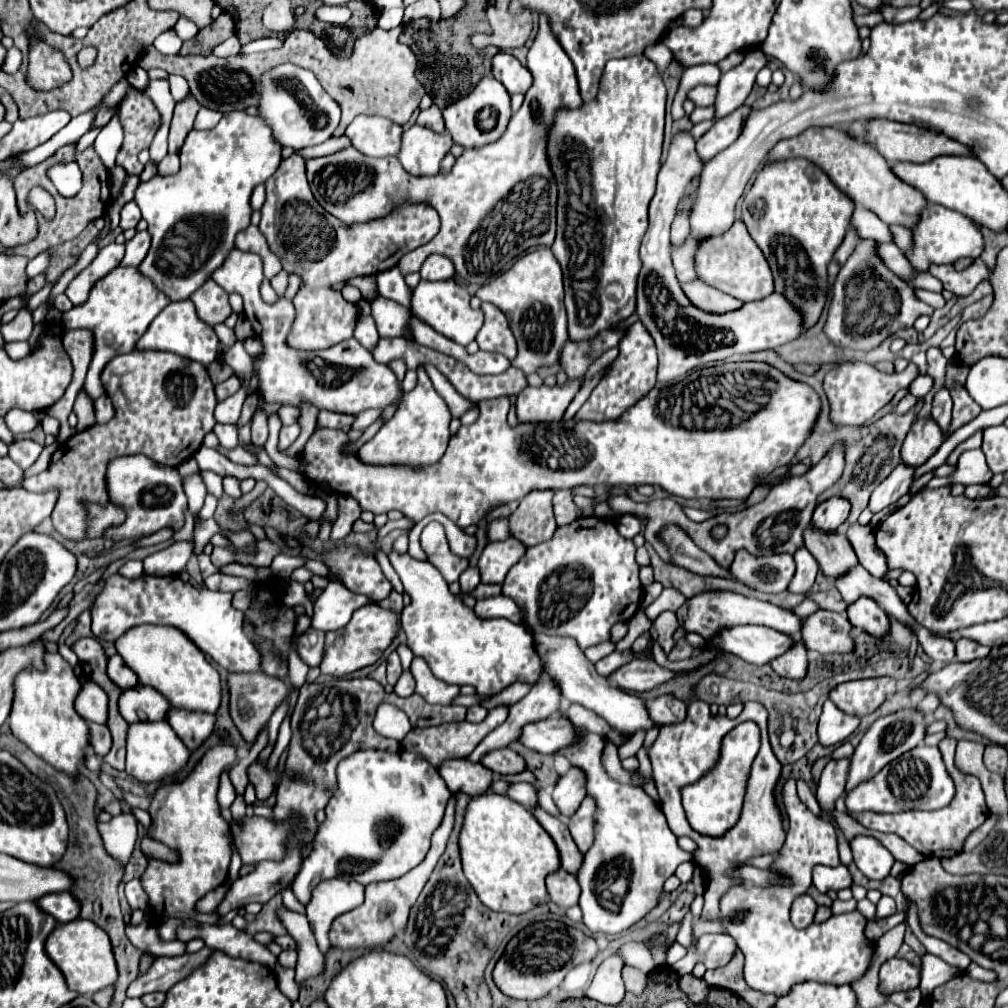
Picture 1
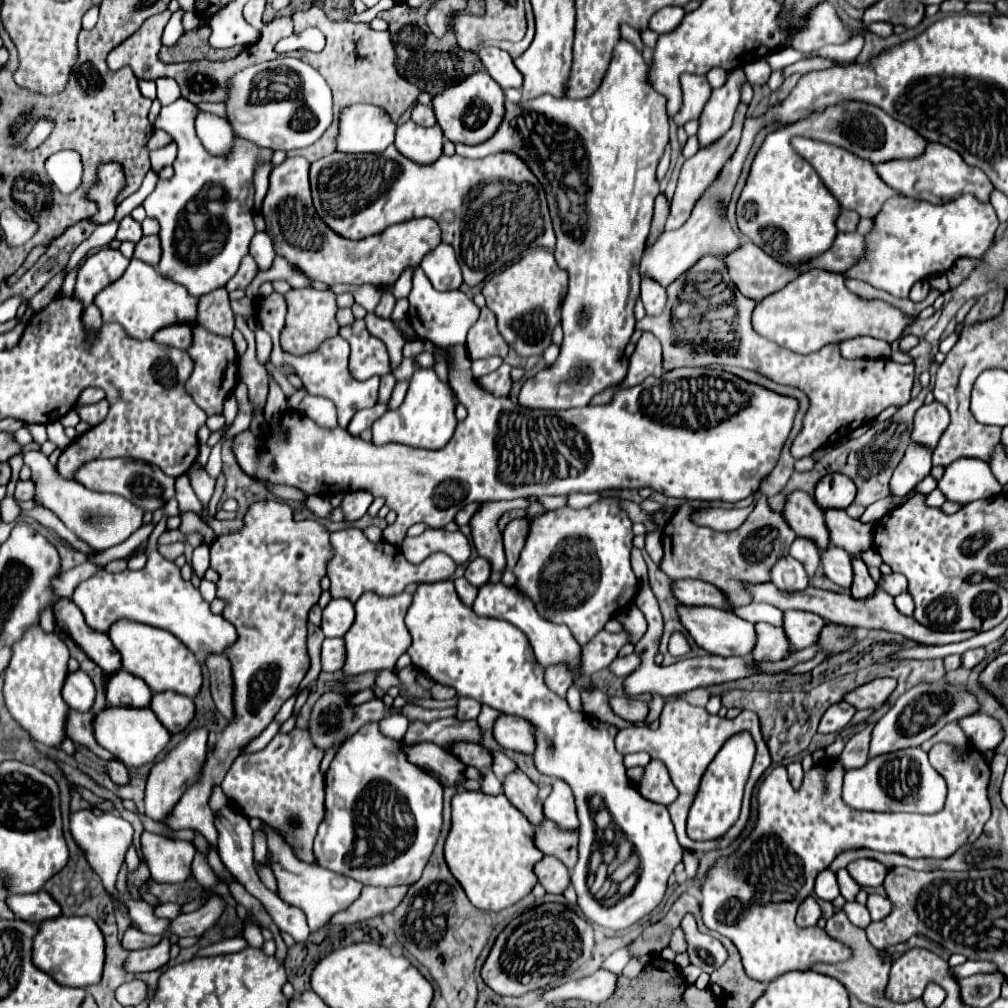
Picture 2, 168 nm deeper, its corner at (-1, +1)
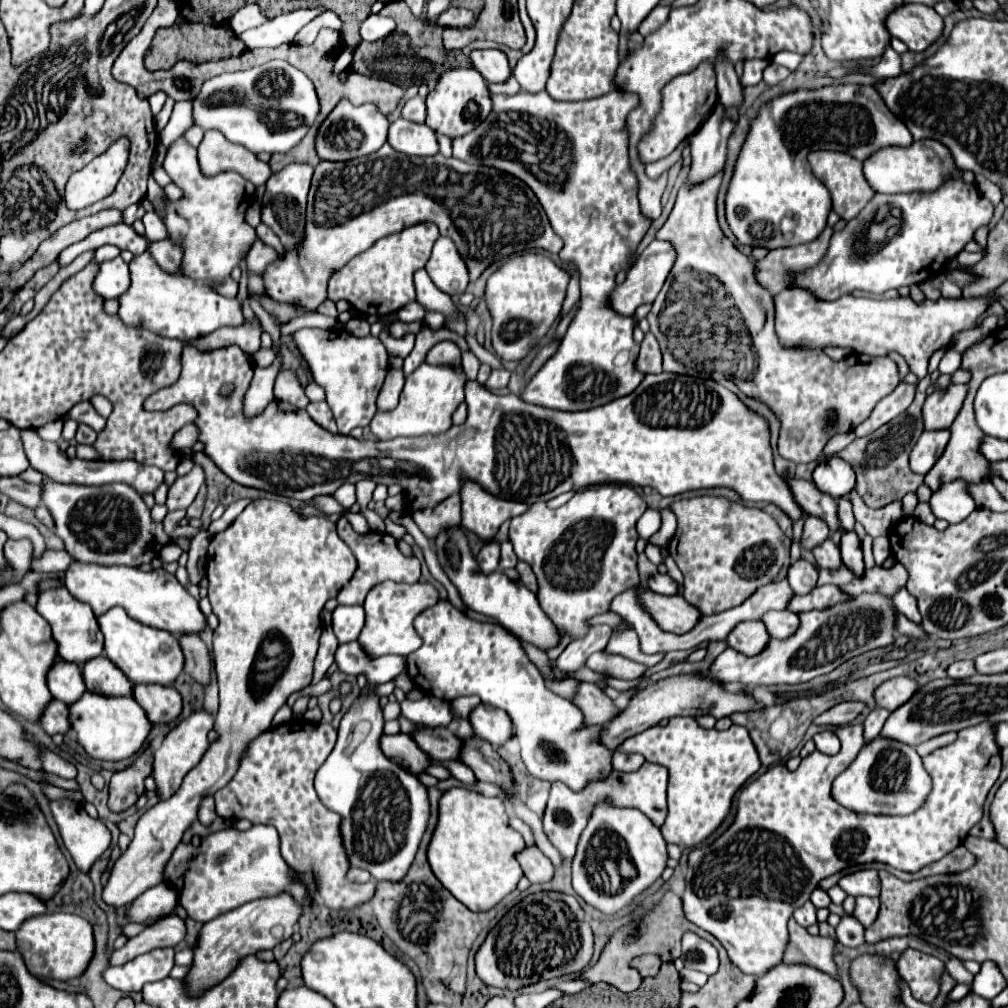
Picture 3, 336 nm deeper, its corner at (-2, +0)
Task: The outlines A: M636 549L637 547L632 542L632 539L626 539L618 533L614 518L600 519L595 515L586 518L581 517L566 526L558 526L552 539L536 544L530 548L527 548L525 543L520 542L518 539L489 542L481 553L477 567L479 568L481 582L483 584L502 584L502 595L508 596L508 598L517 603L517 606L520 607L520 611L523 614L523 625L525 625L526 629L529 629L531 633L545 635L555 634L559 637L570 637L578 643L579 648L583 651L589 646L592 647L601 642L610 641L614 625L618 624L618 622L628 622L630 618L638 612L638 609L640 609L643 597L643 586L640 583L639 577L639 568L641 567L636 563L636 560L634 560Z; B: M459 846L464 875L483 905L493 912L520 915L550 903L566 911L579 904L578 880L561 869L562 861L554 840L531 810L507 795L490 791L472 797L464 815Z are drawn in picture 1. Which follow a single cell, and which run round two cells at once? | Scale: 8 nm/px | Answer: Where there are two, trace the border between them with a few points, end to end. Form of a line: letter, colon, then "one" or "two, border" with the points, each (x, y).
A: two, border (527, 548), (521, 558), (507, 572), (502, 584)
B: two, border (561, 869), (554, 870), (545, 878), (545, 887), (550, 902)

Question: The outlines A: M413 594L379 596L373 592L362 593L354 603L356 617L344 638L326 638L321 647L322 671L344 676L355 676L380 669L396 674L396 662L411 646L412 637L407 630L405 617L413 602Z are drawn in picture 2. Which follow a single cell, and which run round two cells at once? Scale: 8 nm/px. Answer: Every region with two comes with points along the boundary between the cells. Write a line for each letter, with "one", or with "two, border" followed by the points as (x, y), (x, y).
A: two, border (344, 638), (345, 657), (341, 669), (342, 672)

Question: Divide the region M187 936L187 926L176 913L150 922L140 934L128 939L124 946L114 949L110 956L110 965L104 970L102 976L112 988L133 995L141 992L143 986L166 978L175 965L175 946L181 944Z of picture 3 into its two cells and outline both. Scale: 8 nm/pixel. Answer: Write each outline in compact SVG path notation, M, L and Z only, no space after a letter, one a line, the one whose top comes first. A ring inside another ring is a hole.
M176 913L150 922L140 934L128 939L124 946L114 949L110 956L110 965L122 965L140 954L146 954L155 948L175 947L187 936L187 926Z
M175 947L155 948L118 966L109 966L102 976L112 988L133 995L143 986L166 978L175 965Z

